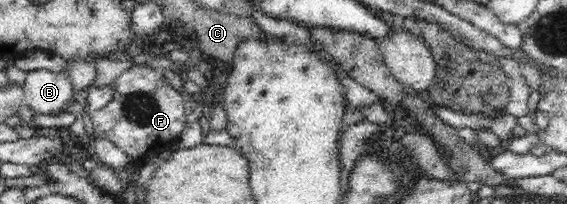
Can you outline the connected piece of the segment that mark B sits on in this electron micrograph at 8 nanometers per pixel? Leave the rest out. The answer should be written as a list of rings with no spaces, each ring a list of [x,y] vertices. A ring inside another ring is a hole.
[[[49,70],[29,71],[22,90],[23,105],[35,114],[50,116],[61,114],[75,96],[69,76]]]

